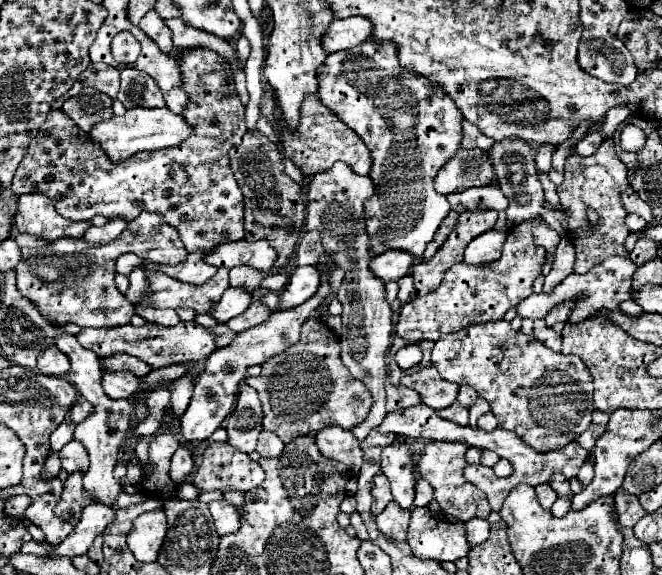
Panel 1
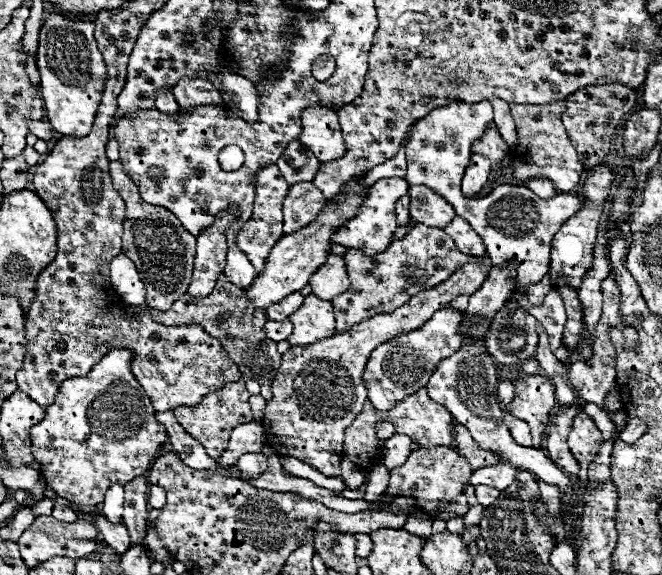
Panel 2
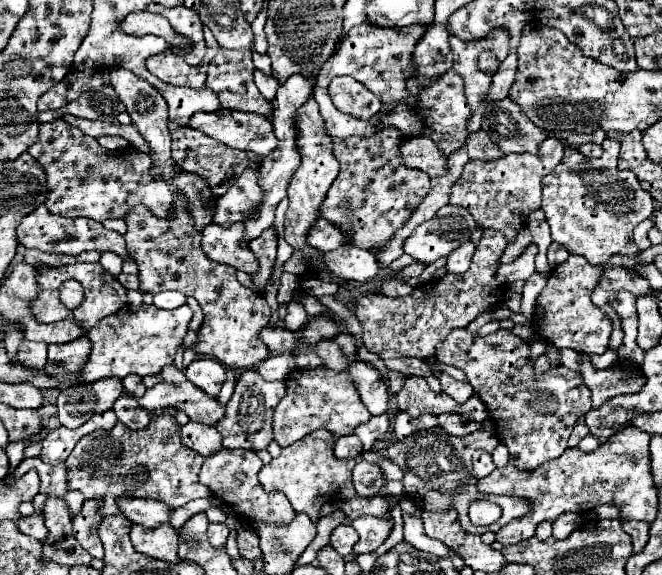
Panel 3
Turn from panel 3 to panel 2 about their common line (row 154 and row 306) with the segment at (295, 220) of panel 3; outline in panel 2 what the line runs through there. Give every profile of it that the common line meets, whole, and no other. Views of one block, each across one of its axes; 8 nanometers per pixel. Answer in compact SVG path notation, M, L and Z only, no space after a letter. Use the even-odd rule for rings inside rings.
M314 294L304 298L304 304L290 314L294 332L288 342L292 346L310 346L322 338L334 334L334 304L314 298Z

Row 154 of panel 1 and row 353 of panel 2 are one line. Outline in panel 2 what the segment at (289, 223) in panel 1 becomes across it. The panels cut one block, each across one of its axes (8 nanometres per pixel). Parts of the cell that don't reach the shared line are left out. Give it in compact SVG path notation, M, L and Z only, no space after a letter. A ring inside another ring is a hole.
M220 274L216 288L212 290L210 296L196 300L188 298L186 294L182 298L178 298L172 308L168 312L156 312L150 310L150 314L154 316L156 322L162 322L164 326L182 326L182 324L200 324L204 326L206 332L210 332L214 338L218 338L222 342L222 346L228 350L230 358L238 364L238 368L242 370L242 376L252 378L256 382L260 382L262 378L266 382L260 384L272 384L270 380L274 380L274 374L278 374L278 366L282 356L276 350L276 344L270 342L270 338L266 338L266 334L262 334L262 326L266 324L266 314L264 310L254 310L254 306L250 306L246 292L238 286L234 286L232 282L228 282L228 278L224 274Z

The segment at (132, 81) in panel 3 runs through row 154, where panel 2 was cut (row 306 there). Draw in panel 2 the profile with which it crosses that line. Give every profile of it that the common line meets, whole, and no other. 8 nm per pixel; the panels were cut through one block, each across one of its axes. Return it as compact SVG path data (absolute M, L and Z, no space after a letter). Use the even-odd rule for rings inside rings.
M110 162L110 176L114 188L126 202L122 252L138 266L140 278L146 286L146 304L154 310L166 312L182 294L186 294L192 282L196 238L182 228L178 218L170 210L142 202L136 184L124 174L120 162Z

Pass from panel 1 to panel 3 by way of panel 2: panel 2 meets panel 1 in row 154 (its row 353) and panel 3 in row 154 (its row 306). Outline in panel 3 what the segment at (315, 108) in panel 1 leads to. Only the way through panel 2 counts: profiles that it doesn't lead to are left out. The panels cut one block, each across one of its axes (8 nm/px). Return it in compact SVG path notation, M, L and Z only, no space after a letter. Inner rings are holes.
M406 138L400 144L400 164L406 168L418 168L430 178L446 172L446 156L438 152L430 138Z

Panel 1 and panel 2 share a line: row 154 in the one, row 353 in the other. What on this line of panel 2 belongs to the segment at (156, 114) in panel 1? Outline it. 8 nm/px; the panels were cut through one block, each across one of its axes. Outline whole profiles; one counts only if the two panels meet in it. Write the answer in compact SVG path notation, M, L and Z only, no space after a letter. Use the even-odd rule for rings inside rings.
M110 350L96 366L92 366L86 376L64 380L52 406L46 408L44 418L30 430L34 460L42 466L40 472L56 496L80 506L96 506L104 500L104 494L112 484L124 486L126 482L144 476L150 468L150 462L166 444L166 430L160 422L154 420L150 398L138 396L138 382L128 368L130 360L130 350Z

